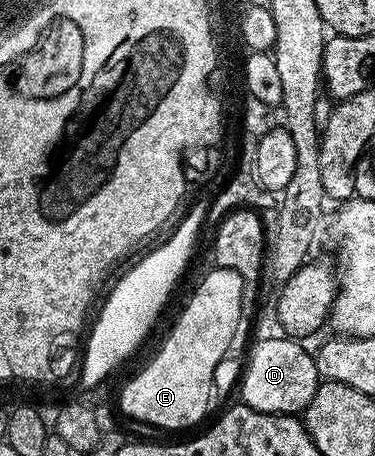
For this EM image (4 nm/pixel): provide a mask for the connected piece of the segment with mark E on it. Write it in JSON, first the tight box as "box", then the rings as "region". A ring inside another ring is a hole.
{"box":[119,268,242,430],"region":[[[211,268],[200,280],[155,359],[124,388],[119,406],[129,417],[163,430],[183,430],[197,425],[206,416],[215,373],[235,334],[240,333],[242,287],[237,272],[222,268]]]}

